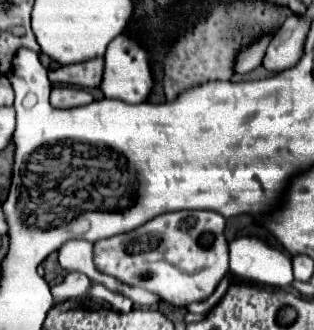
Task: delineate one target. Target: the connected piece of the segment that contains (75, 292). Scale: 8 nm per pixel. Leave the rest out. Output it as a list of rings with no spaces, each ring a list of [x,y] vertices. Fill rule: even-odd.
[[[68,273],[62,283],[52,287],[54,303],[66,301],[66,299],[86,297],[90,293],[90,287],[92,287],[92,281],[86,275],[82,275],[82,273]]]

